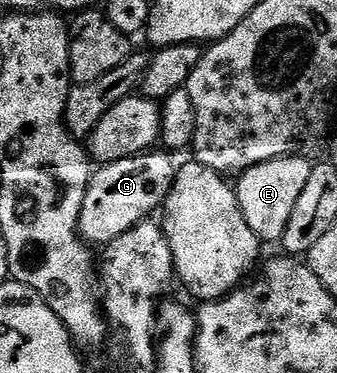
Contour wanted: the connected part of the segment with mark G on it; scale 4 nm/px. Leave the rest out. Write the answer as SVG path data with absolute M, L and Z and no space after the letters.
M150 149L139 155L122 158L120 161L101 164L90 176L88 189L84 195L84 205L80 209L78 218L78 233L87 244L105 245L116 241L116 237L128 233L128 229L132 229L137 223L147 222L153 216L150 214L158 211L165 203L166 197L171 191L171 185L174 184L177 166L172 159L173 156L169 152Z

